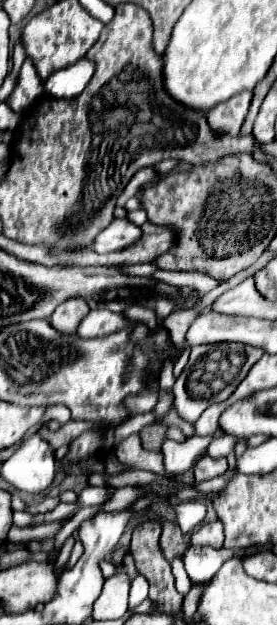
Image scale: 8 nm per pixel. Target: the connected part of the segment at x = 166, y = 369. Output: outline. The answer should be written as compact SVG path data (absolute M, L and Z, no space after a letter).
M169 358L165 359L165 363L163 363L163 369L159 377L159 389L172 391L173 385L176 380L173 375L173 363L173 360Z

